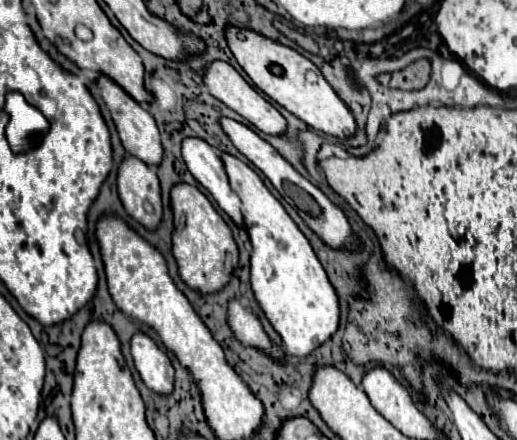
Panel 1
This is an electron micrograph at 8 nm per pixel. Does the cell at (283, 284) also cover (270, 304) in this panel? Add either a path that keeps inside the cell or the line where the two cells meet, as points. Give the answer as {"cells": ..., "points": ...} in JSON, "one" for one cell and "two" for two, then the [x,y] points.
{"cells":"one","points":[[281,296]]}

